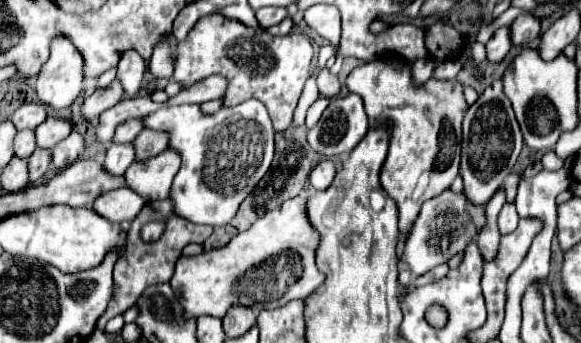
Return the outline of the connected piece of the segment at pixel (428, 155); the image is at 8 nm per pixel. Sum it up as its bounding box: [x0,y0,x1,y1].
[345,60,469,236]

